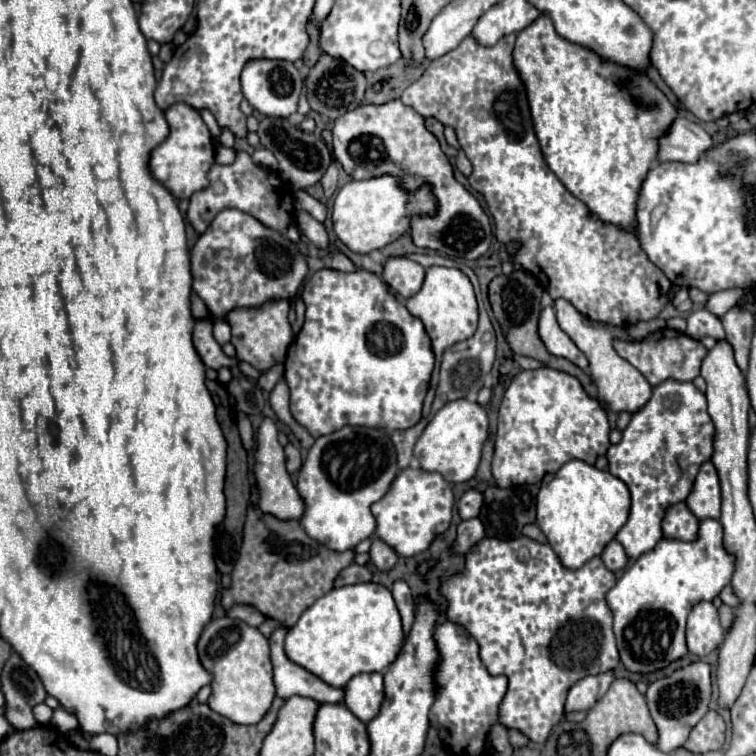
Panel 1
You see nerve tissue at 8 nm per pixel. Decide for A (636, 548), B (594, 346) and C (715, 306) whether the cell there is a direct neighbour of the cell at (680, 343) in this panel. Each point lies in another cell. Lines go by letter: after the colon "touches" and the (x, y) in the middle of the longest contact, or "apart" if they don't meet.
A: touches (672, 378)
B: touches (631, 364)
C: apart

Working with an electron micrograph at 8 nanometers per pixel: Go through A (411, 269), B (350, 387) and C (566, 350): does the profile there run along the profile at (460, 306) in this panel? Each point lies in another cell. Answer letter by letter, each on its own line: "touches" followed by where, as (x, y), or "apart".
A: touches (419, 289)
B: touches (424, 328)
C: apart

